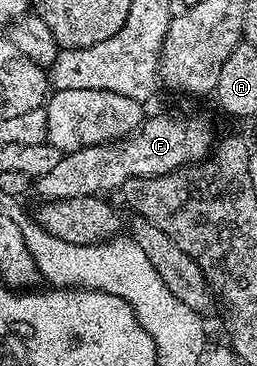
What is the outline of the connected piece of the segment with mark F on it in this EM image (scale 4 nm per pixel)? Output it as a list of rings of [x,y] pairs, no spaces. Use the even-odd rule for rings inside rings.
[[[160,113],[157,117],[149,116],[139,129],[123,140],[104,142],[101,145],[88,146],[73,153],[63,154],[52,170],[46,171],[46,175],[35,178],[34,193],[36,189],[37,195],[44,201],[108,195],[111,189],[123,190],[125,183],[132,177],[161,177],[172,173],[175,169],[183,169],[189,163],[199,163],[209,156],[213,149],[212,125],[206,118],[171,117],[168,113]]]

